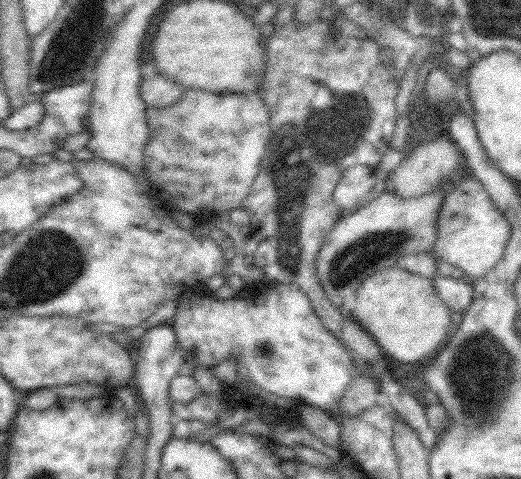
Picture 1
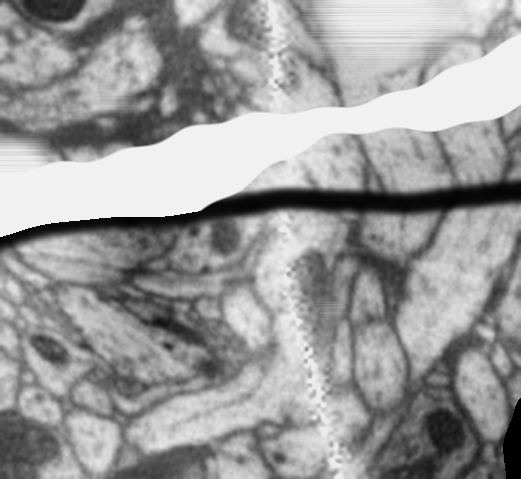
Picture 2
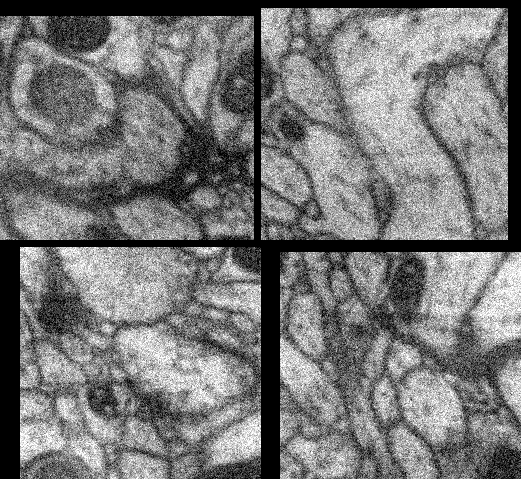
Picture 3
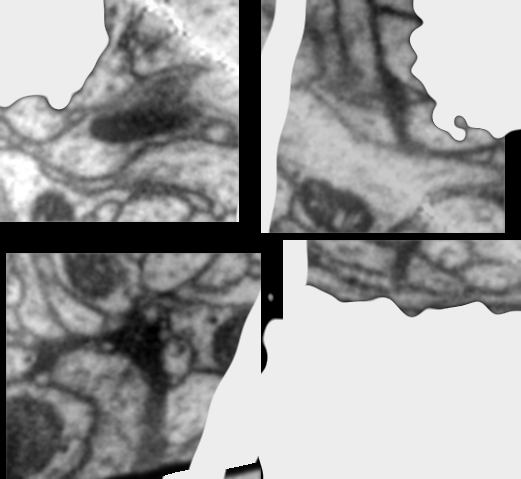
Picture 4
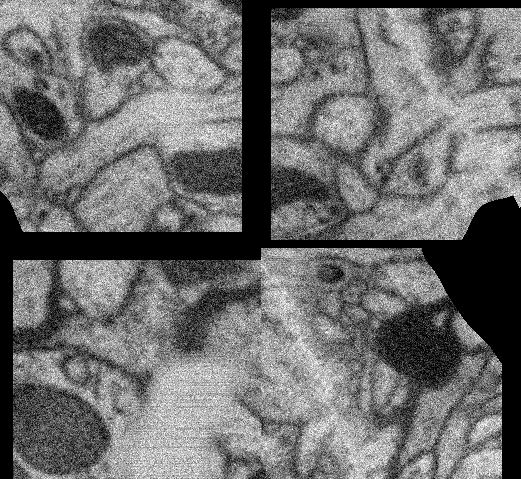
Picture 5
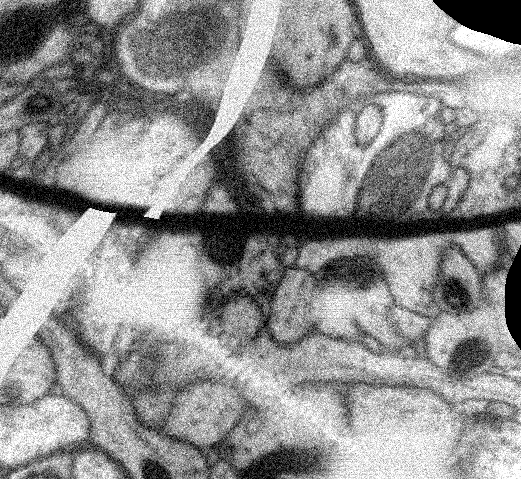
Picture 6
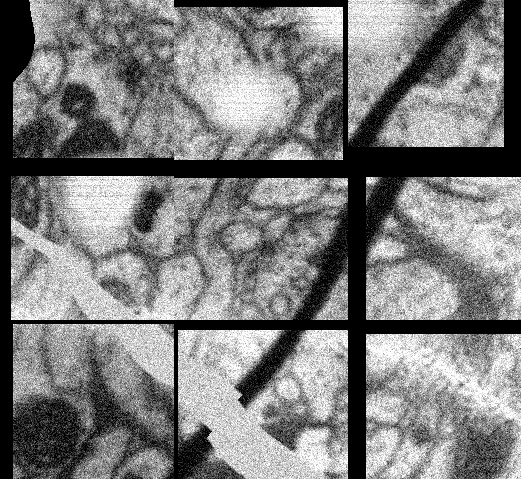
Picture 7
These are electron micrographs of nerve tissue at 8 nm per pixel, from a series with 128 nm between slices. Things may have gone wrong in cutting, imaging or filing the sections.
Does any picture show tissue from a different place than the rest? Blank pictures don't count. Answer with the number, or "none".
1

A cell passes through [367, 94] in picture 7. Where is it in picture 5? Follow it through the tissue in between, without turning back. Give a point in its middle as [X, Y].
[66, 1]

